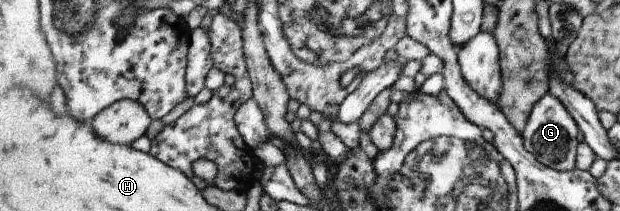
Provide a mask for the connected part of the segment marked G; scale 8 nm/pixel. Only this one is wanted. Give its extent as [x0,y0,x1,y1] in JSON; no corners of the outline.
[522,93,579,172]

